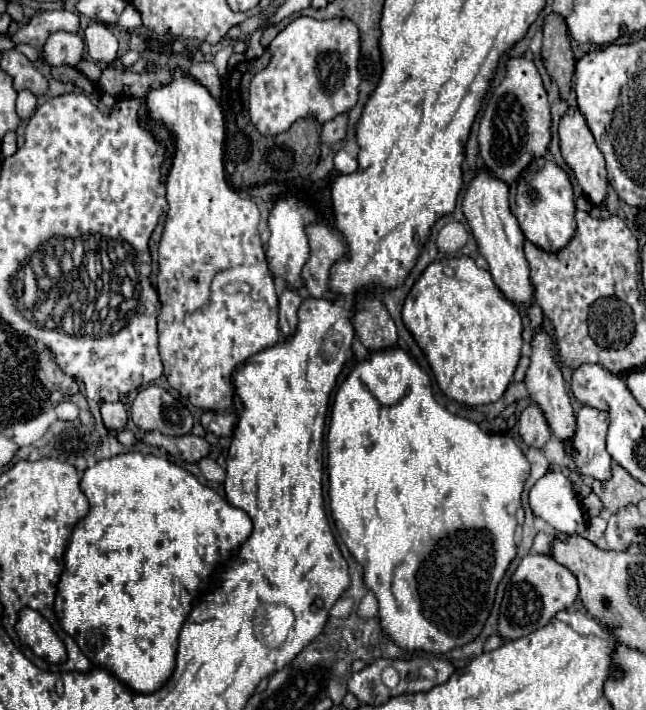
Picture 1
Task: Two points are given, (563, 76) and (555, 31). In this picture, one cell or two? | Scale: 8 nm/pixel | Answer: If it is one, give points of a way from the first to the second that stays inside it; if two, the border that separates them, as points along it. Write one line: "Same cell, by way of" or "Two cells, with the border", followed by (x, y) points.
Same cell, by way of (556, 54)

